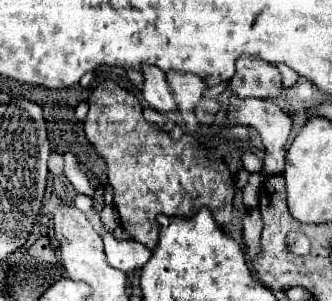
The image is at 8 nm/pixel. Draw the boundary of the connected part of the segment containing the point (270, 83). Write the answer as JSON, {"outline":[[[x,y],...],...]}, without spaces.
{"outline":[[[242,57],[238,59],[238,65],[236,65],[236,75],[232,77],[230,81],[230,89],[226,89],[222,95],[220,95],[220,101],[222,101],[222,109],[220,109],[220,115],[222,117],[222,111],[226,111],[226,103],[228,103],[228,93],[230,95],[238,95],[238,97],[258,97],[258,99],[266,99],[266,97],[278,97],[282,95],[282,77],[280,73],[276,71],[274,65],[262,61],[262,59],[252,59],[252,57]]]}

